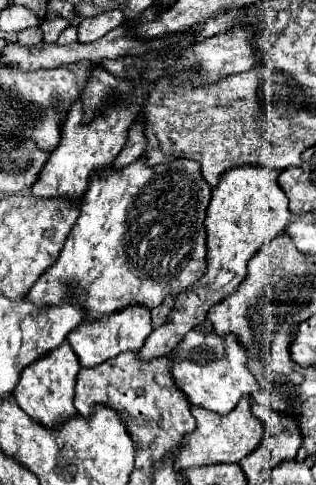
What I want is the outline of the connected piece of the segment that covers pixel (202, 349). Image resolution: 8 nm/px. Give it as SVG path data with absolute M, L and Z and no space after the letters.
M191 330L177 346L177 360L171 374L191 404L203 406L215 414L229 414L243 396L259 392L259 382L249 370L249 354L235 334L221 338L215 330Z

